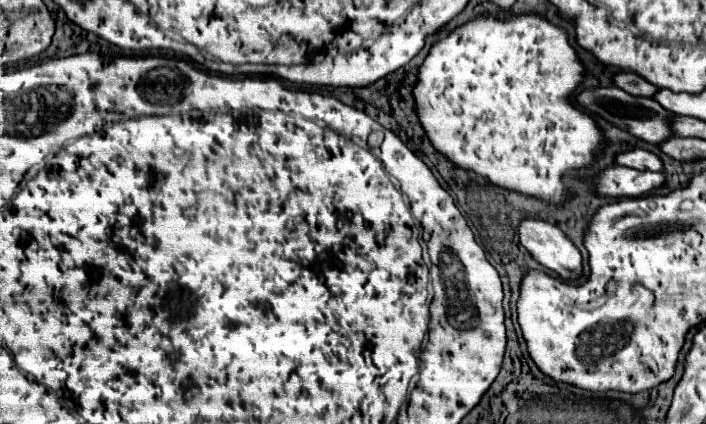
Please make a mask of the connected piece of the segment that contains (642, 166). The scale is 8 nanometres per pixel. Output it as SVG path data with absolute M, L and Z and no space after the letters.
M634 149L634 151L620 153L616 157L616 163L624 165L624 167L638 169L638 171L664 171L662 159L654 153L650 153L650 151L644 151L644 149Z

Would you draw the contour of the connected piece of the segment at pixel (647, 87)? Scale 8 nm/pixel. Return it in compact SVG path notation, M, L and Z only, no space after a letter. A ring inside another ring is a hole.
M626 71L618 73L614 77L614 83L618 87L622 87L624 91L628 91L630 95L638 95L638 97L654 97L656 91L658 91L658 87L644 81L644 77L640 77L636 73L626 73Z

